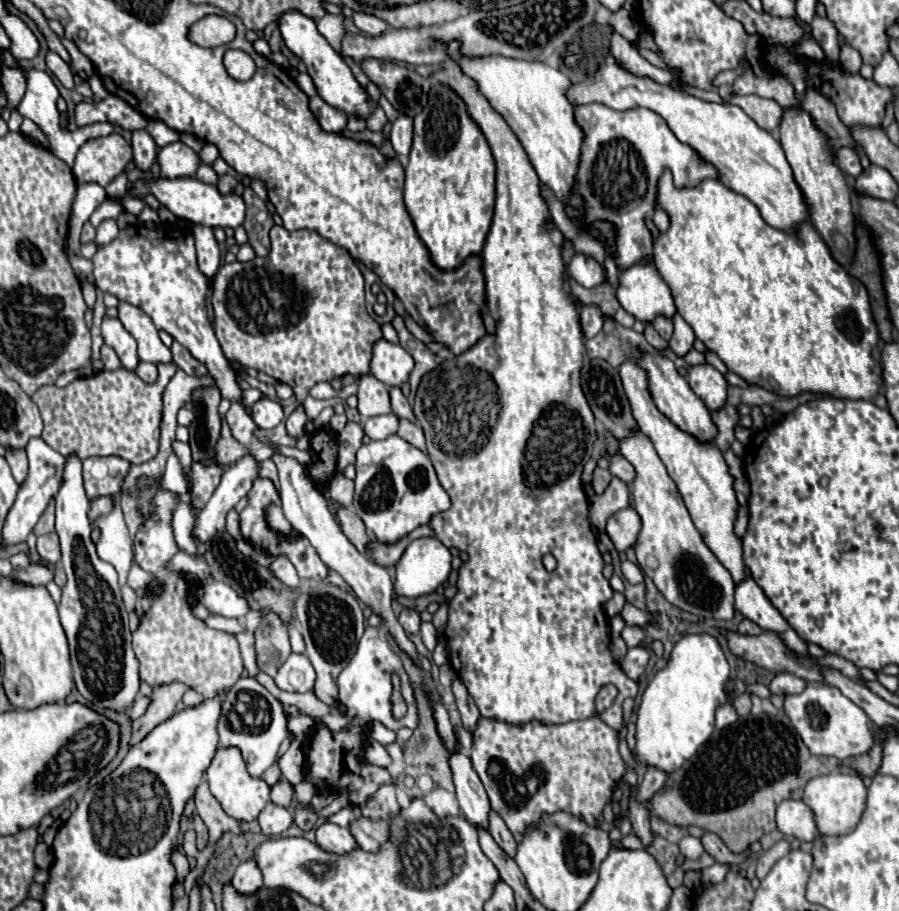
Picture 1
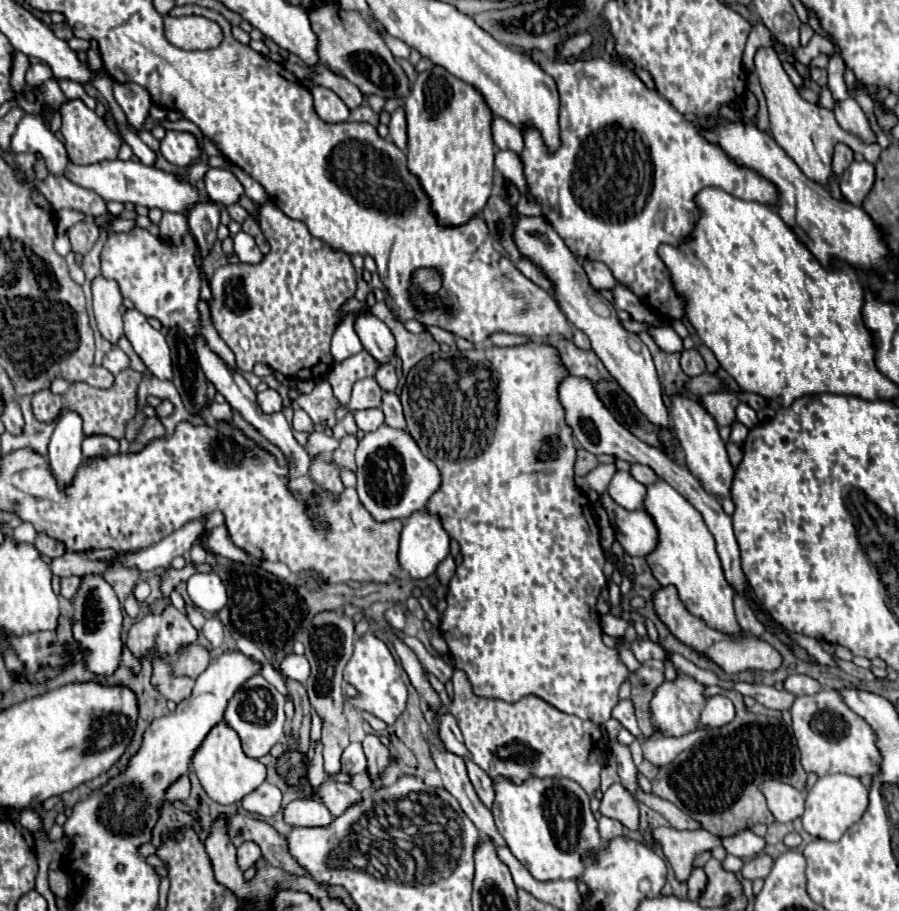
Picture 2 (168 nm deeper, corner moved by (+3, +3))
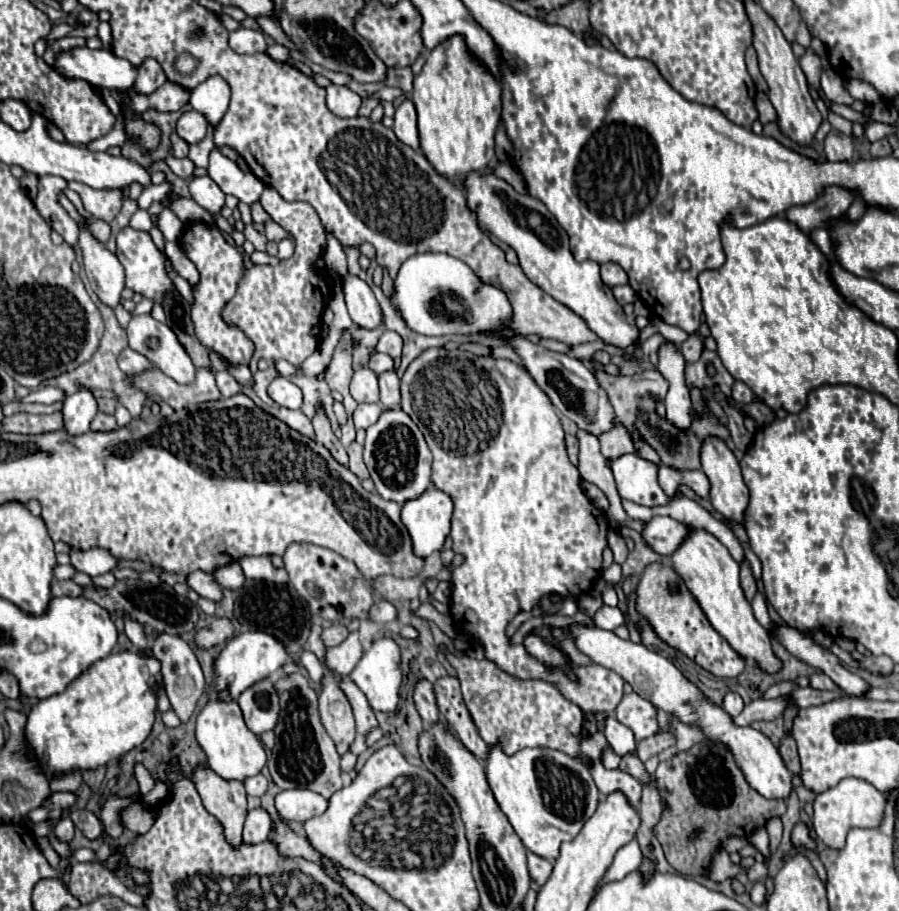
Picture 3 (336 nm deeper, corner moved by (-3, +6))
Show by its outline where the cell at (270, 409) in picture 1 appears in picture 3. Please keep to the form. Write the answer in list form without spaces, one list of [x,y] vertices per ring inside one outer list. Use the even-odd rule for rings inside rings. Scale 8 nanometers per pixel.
[[[278,376],[276,380],[272,380],[272,384],[268,386],[268,394],[278,406],[284,406],[290,410],[302,408],[302,390],[288,378]]]

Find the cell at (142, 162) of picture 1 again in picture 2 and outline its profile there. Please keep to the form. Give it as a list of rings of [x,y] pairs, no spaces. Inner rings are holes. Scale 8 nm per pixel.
[[[114,83],[114,99],[126,113],[128,125],[132,125],[136,131],[144,131],[144,123],[150,117],[152,99],[136,83]]]

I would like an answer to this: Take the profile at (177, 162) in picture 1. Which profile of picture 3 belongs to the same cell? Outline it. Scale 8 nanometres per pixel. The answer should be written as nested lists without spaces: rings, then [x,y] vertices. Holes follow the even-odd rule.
[[[188,110],[180,116],[176,132],[178,136],[182,136],[188,144],[196,144],[206,136],[208,130],[208,120],[204,114],[196,112],[196,110]]]

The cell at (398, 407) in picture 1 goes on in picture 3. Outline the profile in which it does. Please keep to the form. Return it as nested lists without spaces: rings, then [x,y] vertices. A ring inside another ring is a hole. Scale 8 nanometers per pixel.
[[[374,352],[368,360],[368,368],[374,370],[376,374],[380,372],[386,372],[386,370],[394,370],[394,360],[388,356],[388,354],[380,354],[380,352]]]

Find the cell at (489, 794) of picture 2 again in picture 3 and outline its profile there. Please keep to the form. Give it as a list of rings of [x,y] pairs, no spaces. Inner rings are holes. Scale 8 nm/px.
[[[444,676],[434,682],[434,694],[436,704],[440,710],[440,716],[444,716],[458,738],[464,742],[464,746],[478,756],[480,760],[486,760],[488,756],[488,744],[480,738],[478,728],[474,726],[474,720],[470,718],[470,712],[466,710],[466,704],[462,700],[460,682],[454,676]]]

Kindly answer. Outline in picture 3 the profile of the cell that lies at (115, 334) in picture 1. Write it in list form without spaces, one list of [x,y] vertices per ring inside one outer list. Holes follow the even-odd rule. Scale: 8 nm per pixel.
[[[88,218],[78,224],[78,232],[78,246],[82,250],[84,270],[90,286],[104,304],[114,308],[120,302],[120,292],[124,290],[124,266],[120,264],[116,254],[112,254],[90,234]]]

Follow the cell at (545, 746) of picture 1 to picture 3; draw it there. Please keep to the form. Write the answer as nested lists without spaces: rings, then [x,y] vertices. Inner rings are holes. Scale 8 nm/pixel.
[[[450,654],[448,660],[458,672],[464,702],[486,744],[500,744],[506,754],[514,754],[522,748],[546,746],[562,750],[568,756],[580,756],[578,746],[582,740],[584,712],[580,706],[566,700],[552,682],[514,678],[486,658],[456,658]]]

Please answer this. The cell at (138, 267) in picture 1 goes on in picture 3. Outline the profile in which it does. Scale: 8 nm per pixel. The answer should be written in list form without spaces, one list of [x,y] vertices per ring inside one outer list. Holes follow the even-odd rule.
[[[124,228],[118,238],[116,238],[116,256],[122,262],[122,266],[126,268],[126,286],[132,288],[134,292],[142,294],[144,298],[150,298],[154,302],[162,300],[162,294],[166,294],[168,290],[174,288],[172,280],[166,274],[164,268],[164,256],[162,252],[154,246],[152,238],[148,232],[140,232],[134,228]]]

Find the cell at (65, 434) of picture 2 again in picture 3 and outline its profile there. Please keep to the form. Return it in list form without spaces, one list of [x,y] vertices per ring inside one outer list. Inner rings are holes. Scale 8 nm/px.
[[[78,390],[64,400],[64,428],[68,434],[84,434],[90,430],[90,422],[98,412],[96,398],[92,390]]]

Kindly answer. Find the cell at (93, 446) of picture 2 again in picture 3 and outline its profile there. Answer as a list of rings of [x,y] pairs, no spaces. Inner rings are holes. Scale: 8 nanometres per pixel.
[[[98,412],[92,420],[92,430],[114,430],[116,428],[116,418],[106,412]]]

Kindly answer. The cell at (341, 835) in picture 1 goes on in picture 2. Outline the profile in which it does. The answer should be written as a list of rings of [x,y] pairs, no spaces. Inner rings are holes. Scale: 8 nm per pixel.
[[[300,799],[286,805],[284,821],[292,827],[324,827],[330,825],[334,817],[322,803],[312,799]]]

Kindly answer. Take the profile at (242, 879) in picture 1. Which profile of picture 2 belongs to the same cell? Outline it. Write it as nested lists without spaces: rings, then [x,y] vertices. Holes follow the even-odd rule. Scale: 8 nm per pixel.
[[[242,843],[238,847],[238,867],[240,867],[240,871],[254,867],[258,859],[262,859],[262,853],[260,853],[260,847],[256,843]]]

